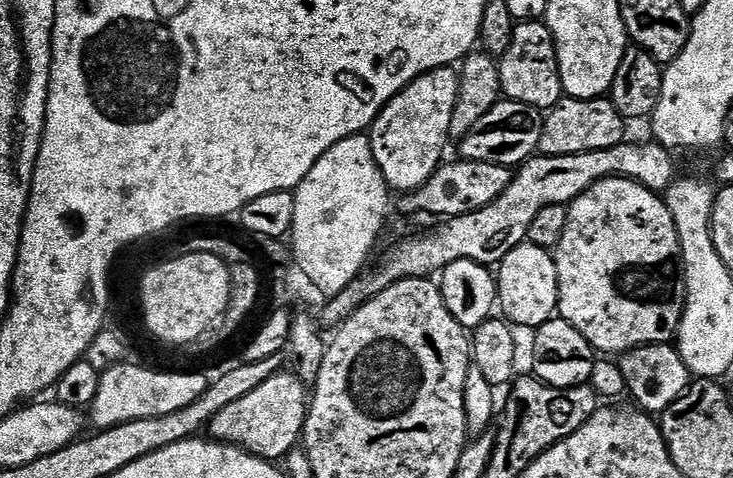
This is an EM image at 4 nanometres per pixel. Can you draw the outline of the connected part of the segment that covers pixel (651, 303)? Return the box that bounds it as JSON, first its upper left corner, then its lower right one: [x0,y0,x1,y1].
[554,176,686,354]

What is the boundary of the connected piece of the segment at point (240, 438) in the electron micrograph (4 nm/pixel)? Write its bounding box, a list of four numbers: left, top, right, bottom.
[206,370,310,462]

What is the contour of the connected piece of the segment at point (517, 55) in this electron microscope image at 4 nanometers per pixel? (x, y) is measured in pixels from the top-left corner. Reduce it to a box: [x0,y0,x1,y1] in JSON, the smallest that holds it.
[499,20,564,110]

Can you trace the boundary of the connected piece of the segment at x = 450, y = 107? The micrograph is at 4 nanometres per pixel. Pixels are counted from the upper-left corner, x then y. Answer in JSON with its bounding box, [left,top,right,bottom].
[370,67,460,193]

